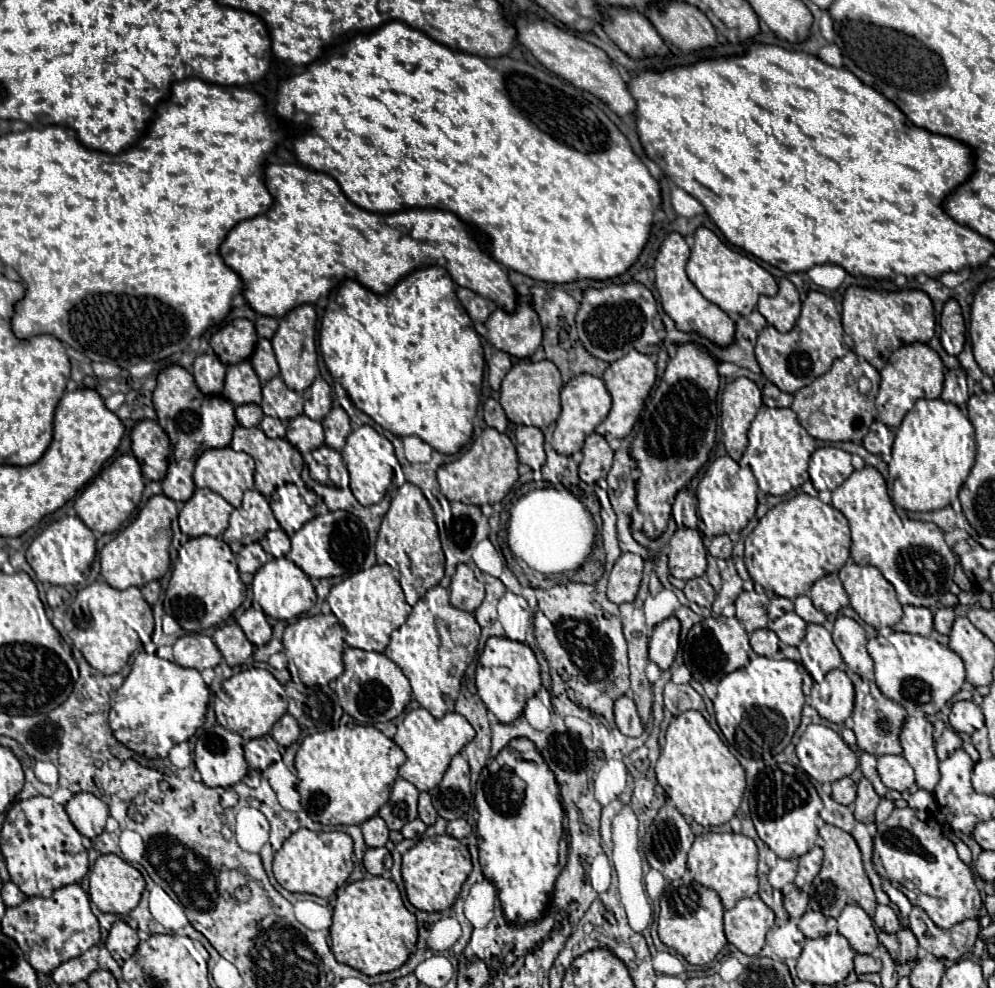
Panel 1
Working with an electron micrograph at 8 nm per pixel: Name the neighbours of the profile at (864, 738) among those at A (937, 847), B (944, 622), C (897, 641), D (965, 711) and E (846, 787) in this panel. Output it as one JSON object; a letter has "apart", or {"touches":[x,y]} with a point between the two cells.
{"A":"apart","B":"apart","C":{"touches":[888,697]},"D":"apart","E":"apart"}

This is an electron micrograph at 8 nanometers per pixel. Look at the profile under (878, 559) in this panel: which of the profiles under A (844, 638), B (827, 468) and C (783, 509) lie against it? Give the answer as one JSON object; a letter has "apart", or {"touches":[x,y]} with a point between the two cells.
{"A":"apart","B":{"touches":[844,480]},"C":{"touches":[848,526]}}

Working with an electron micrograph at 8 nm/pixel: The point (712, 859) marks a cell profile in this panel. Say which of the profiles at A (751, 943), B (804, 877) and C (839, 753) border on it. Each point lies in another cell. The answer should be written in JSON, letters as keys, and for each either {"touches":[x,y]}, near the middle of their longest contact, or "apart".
{"A":{"touches":[740,899]},"B":"apart","C":"apart"}

